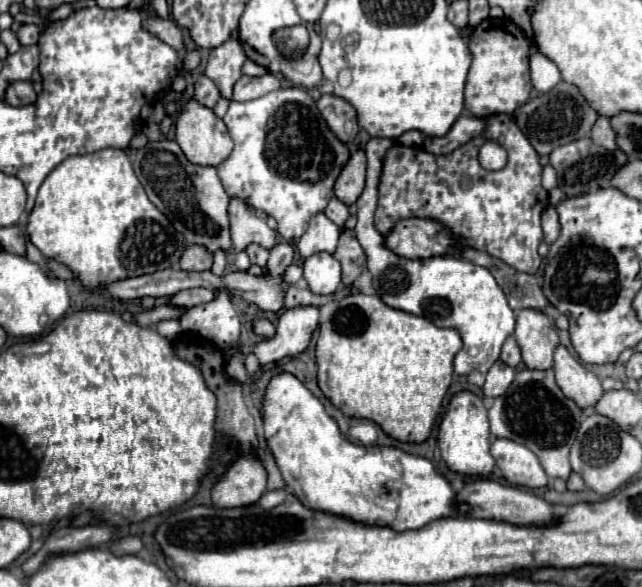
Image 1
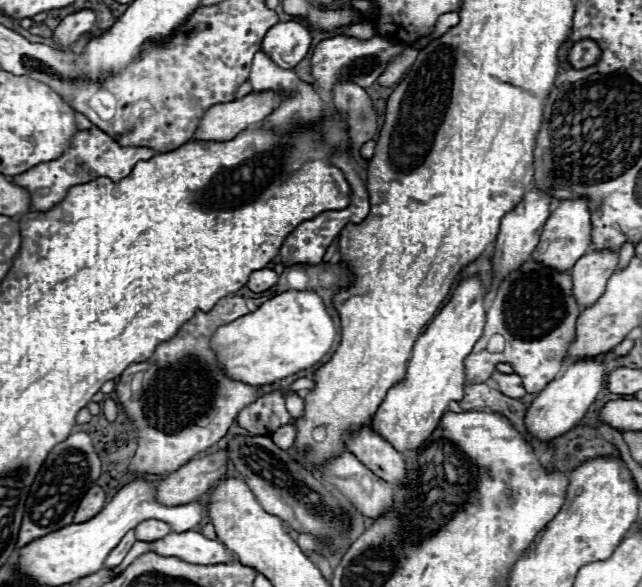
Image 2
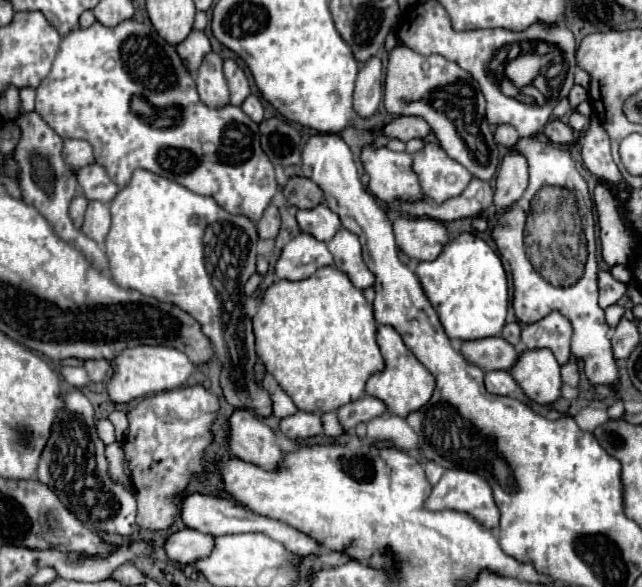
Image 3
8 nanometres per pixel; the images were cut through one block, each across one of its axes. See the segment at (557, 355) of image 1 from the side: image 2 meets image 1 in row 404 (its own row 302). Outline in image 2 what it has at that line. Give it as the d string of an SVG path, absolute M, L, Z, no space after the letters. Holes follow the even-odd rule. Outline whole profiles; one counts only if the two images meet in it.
M588 250L570 270L574 282L574 298L580 306L594 304L606 290L606 282L618 266L618 252Z

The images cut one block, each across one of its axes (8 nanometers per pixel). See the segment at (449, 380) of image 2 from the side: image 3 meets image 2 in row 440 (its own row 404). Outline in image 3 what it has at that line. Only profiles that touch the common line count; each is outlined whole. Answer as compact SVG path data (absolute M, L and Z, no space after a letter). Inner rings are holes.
M378 326L376 332L376 342L380 346L380 352L384 356L384 370L376 372L368 378L366 382L366 394L382 398L382 402L386 402L388 410L398 414L398 416L406 416L414 410L420 410L432 396L434 392L434 376L418 362L418 358L404 346L400 334L392 328L392 326Z

